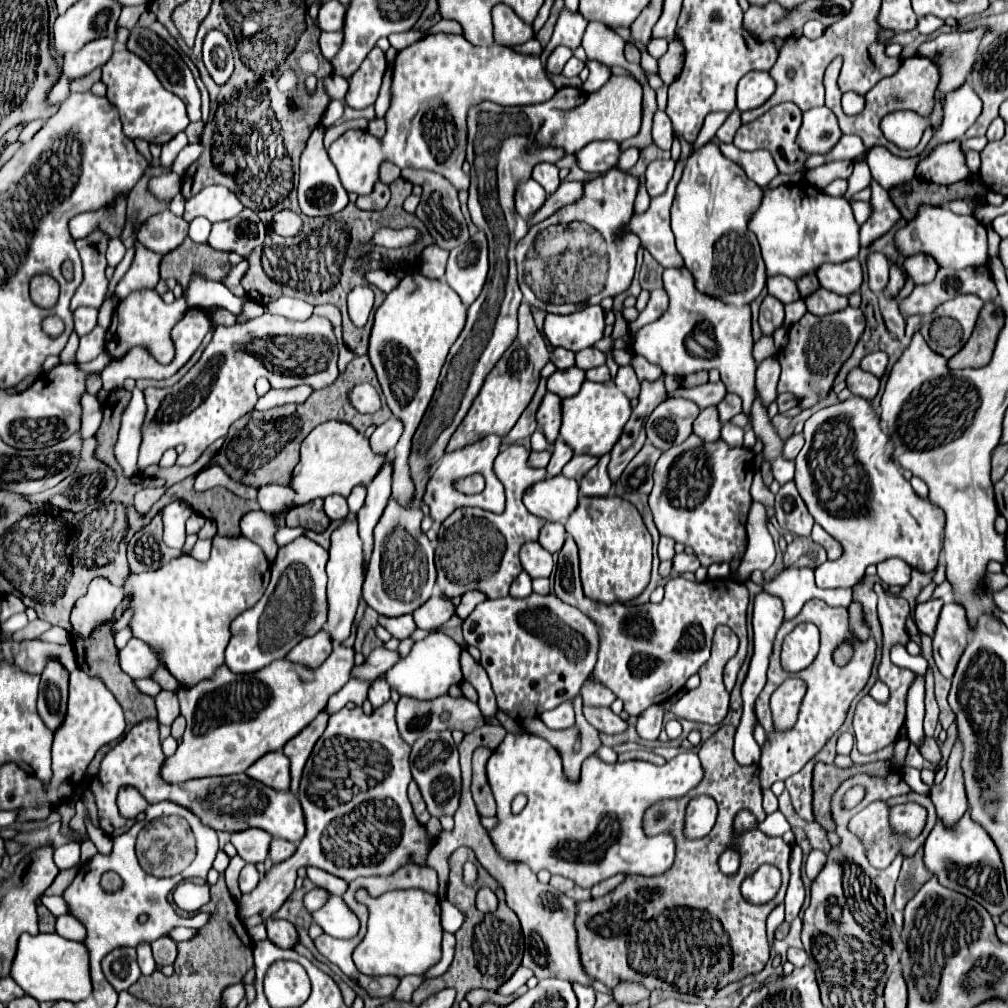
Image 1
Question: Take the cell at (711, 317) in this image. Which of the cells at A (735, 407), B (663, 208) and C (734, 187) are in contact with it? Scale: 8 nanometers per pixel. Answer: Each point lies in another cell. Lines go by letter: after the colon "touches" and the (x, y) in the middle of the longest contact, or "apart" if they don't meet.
A: touches (739, 397)
B: touches (675, 267)
C: touches (712, 295)

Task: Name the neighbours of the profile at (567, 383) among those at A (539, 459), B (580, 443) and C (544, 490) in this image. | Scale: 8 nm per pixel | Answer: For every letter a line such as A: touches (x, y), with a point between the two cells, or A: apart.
A: apart
B: touches (577, 392)
C: apart

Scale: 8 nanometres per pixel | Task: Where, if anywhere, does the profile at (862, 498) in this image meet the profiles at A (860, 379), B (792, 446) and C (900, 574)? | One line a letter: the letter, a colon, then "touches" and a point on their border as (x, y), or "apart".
A: touches (862, 397)
B: touches (802, 446)
C: touches (897, 557)

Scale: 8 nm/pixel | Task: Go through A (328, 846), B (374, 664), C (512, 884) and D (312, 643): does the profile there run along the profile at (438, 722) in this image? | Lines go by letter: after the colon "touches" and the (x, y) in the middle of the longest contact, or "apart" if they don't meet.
A: touches (398, 729)
B: apart
C: touches (476, 727)
D: apart

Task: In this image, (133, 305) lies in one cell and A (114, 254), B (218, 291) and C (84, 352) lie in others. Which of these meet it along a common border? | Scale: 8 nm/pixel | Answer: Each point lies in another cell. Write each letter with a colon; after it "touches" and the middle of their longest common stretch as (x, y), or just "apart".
A: apart
B: touches (185, 302)
C: touches (105, 339)

